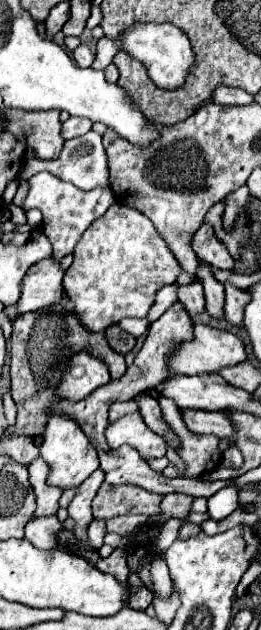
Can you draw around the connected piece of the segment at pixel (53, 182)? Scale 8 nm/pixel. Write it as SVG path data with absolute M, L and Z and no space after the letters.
M39 172L39 174L31 176L27 182L29 182L29 192L27 192L21 208L25 212L31 208L39 208L43 212L43 232L53 244L55 260L61 260L63 256L71 254L75 244L83 236L83 232L89 228L89 224L93 224L93 220L103 216L107 212L107 208L115 202L115 196L109 188L103 188L103 190L95 188L95 190L85 192L65 180L59 180L51 172Z

